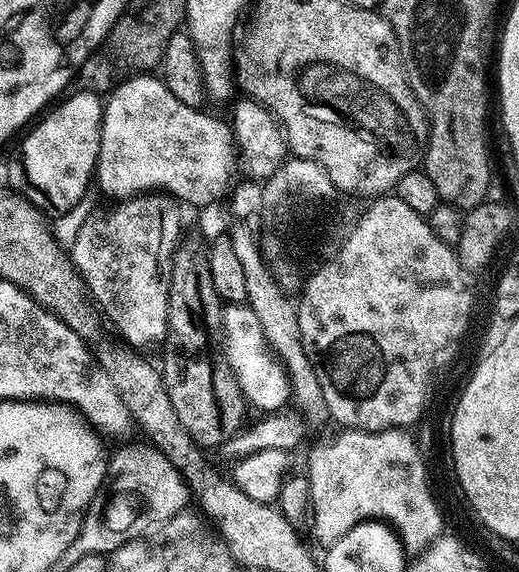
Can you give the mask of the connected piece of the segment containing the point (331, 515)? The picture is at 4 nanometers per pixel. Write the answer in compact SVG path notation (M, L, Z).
M343 429L342 434L335 436L331 442L322 442L310 454L310 459L306 462L306 474L310 477L310 494L308 493L308 506L313 512L314 509L314 538L318 542L323 542L323 547L330 547L340 536L344 536L348 530L351 530L355 524L367 520L376 522L385 522L391 530L397 534L398 539L402 541L403 550L411 555L417 556L423 550L427 550L436 539L443 537L444 517L437 503L434 502L433 494L430 491L430 480L422 482L422 462L414 458L414 446L410 446L410 438L402 438L402 434L382 434L378 430L348 430Z

